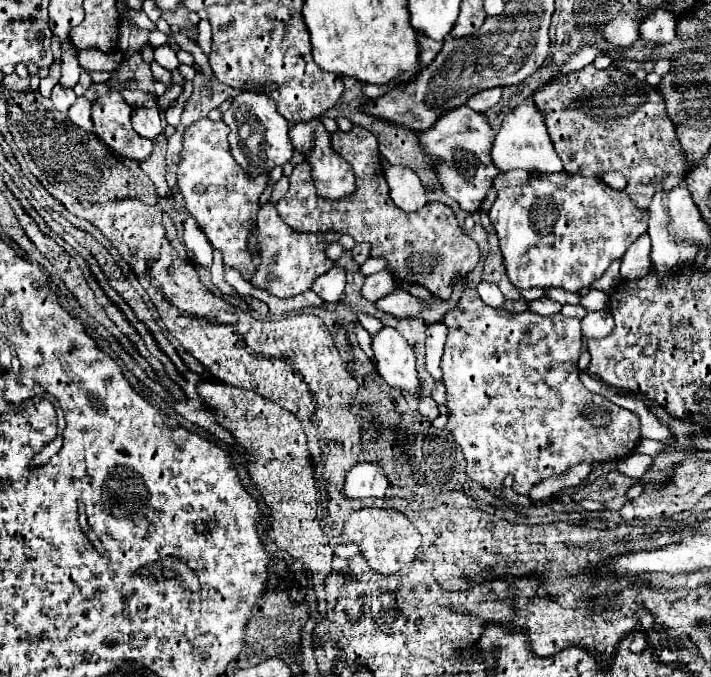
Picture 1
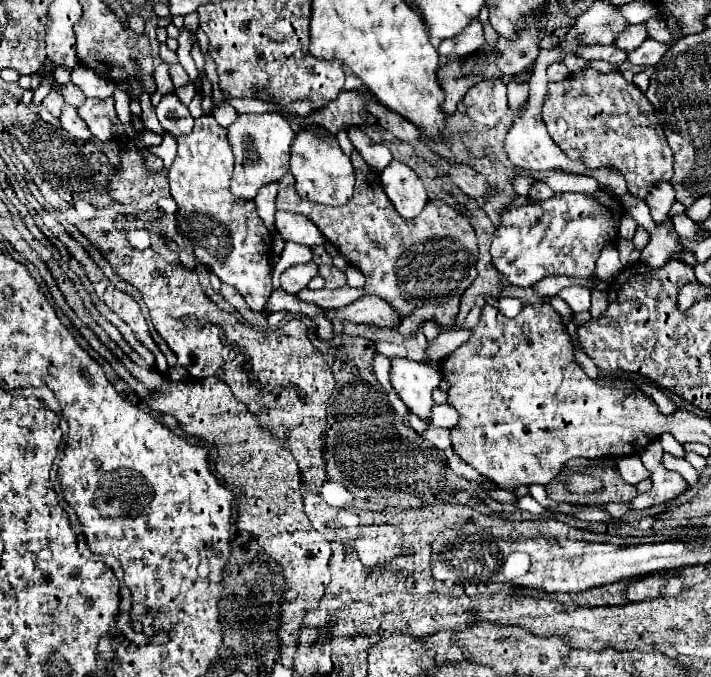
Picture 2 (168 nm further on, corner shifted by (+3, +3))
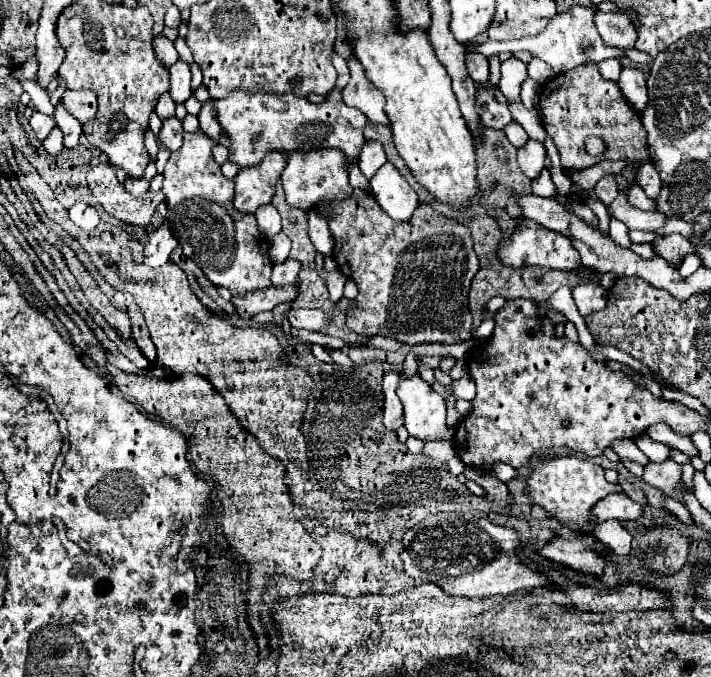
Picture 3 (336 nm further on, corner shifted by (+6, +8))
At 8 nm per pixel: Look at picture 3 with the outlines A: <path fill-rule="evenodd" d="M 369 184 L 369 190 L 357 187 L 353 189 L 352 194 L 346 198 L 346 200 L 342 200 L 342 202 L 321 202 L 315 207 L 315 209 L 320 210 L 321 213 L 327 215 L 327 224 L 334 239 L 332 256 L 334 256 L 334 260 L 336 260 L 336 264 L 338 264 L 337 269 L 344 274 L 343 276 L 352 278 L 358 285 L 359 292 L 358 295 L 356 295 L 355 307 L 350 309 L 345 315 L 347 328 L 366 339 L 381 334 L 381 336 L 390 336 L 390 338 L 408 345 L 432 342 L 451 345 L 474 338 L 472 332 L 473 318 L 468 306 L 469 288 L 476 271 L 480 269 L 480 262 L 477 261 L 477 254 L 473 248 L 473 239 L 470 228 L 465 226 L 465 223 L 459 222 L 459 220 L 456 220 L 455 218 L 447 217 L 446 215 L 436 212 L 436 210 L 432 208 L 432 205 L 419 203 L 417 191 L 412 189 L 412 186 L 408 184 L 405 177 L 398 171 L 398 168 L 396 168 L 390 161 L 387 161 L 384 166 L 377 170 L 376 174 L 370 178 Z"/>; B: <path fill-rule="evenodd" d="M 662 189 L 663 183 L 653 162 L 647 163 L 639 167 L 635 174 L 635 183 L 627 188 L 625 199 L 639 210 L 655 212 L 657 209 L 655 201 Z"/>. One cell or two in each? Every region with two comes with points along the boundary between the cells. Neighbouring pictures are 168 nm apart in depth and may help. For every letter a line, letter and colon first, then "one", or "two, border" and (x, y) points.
A: two, border (368, 190), (374, 196), (377, 203), (396, 220), (408, 219), (419, 203)
B: two, border (634, 184), (637, 184), (654, 201)

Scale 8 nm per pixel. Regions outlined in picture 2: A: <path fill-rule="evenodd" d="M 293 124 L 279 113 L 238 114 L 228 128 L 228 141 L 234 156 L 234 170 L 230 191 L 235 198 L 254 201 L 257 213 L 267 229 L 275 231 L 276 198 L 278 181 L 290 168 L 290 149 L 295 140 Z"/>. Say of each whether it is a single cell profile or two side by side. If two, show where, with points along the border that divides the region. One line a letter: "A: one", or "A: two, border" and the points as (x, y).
A: two, border (277, 182), (265, 184), (257, 192), (254, 200)

